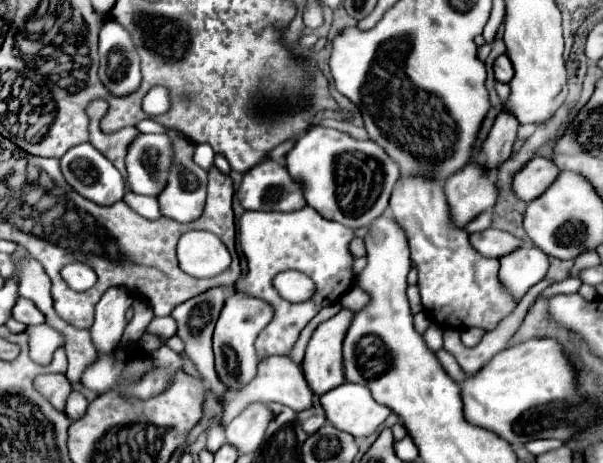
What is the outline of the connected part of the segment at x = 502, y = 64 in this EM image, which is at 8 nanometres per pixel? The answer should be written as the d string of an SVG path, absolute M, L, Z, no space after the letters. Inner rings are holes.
M499 55L493 63L493 71L495 71L495 79L501 83L509 83L513 77L513 67L507 55Z

